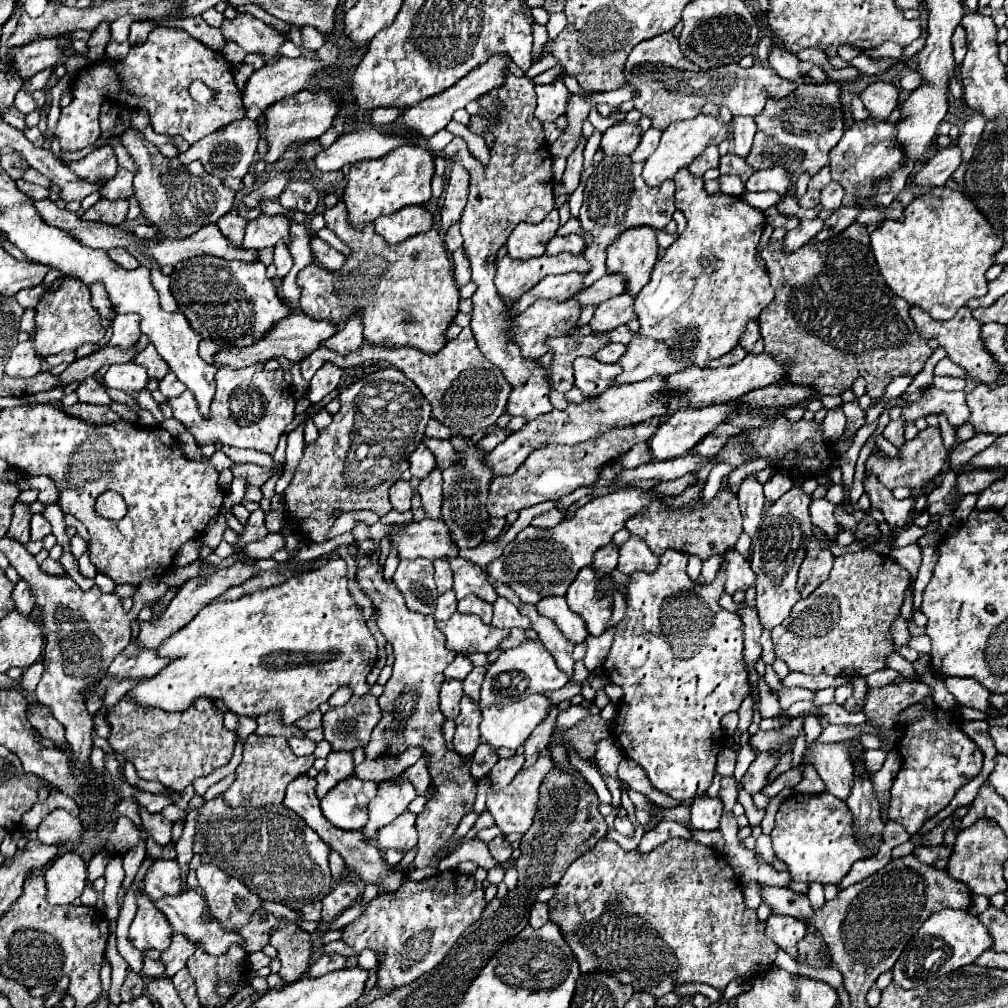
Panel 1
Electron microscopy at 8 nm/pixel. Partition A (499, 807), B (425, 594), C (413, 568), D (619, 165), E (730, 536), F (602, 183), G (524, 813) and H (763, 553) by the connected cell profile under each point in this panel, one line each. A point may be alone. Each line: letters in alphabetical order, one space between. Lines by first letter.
A G
B C
D F
E
H

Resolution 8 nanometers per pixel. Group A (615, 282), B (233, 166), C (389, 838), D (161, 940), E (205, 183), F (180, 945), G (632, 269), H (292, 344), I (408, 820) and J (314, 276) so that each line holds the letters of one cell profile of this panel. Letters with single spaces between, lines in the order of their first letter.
A
B
C I
D
E
F
G
H
J

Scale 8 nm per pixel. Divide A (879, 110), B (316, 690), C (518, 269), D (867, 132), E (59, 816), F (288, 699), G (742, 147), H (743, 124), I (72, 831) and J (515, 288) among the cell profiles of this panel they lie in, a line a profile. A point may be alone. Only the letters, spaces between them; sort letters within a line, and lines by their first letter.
A
B F
C J
D
E I
G H

